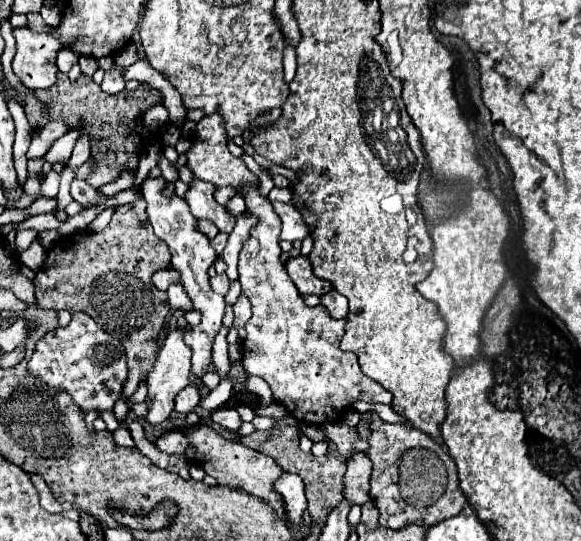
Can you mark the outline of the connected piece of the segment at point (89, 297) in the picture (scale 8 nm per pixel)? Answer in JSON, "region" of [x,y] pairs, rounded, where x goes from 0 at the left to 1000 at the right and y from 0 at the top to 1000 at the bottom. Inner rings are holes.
{"region":[[[241,362],[224,377],[210,377],[200,384],[189,414],[176,429],[131,429],[120,436],[107,436],[79,470],[76,492],[69,506],[59,514],[62,536],[62,566],[72,573],[117,573],[117,577],[148,577],[155,580],[182,614],[196,617],[217,643],[217,658],[224,669],[224,699],[217,702],[213,732],[227,732],[244,702],[258,695],[272,662],[272,614],[282,599],[282,588],[293,573],[289,543],[262,529],[262,506],[293,492],[293,462],[286,447],[279,447],[258,418],[251,396],[251,370]]]}

